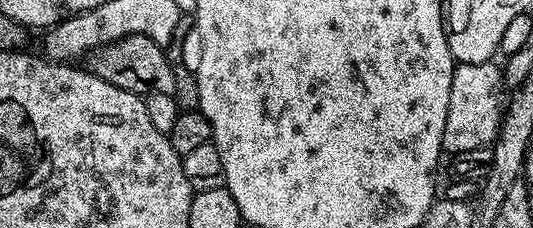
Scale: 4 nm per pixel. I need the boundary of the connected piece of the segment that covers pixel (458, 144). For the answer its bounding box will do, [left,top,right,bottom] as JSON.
[443,63,505,154]

